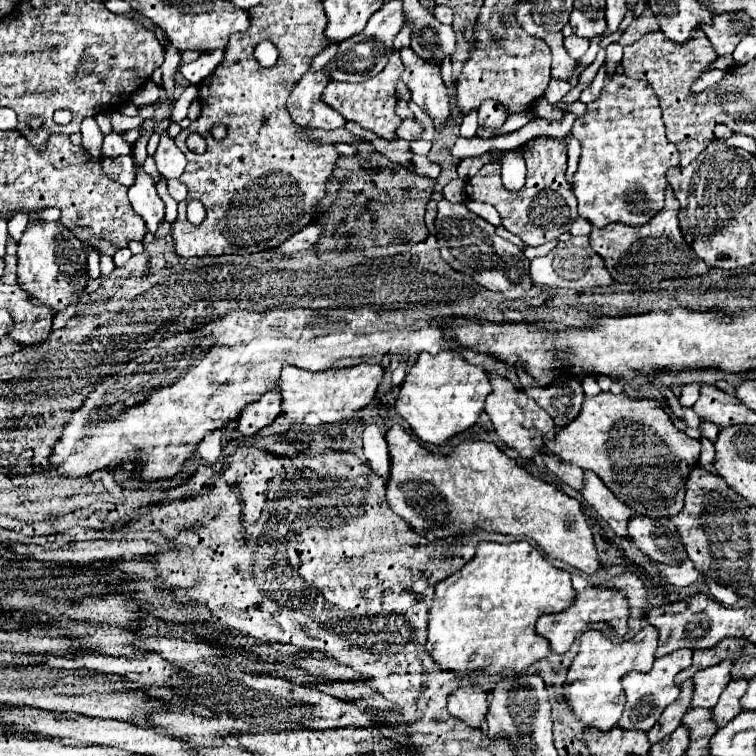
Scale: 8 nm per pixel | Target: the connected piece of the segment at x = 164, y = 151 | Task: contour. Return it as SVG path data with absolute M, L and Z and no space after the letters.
M162 133L160 137L160 145L158 145L158 151L154 155L154 161L156 161L156 167L158 167L158 173L166 179L176 179L182 175L184 167L186 167L186 157L184 153L176 147L174 139L168 137L168 133Z

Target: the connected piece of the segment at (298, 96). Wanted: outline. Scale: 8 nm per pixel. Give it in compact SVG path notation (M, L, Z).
M322 69L318 73L302 75L302 79L294 85L294 93L290 93L286 107L296 125L310 129L338 129L346 125L342 115L320 99L328 83L326 77L328 75Z

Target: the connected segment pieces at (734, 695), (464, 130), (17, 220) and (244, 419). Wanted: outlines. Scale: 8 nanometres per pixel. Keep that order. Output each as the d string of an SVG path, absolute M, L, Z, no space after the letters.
M736 679L730 681L726 685L726 689L722 691L716 707L712 709L712 719L716 723L716 727L726 727L728 721L732 721L742 709L740 709L740 697L746 691L746 679Z
M471 111L465 116L460 127L459 137L471 139L476 135L478 129L477 111Z
M24 211L16 213L16 215L8 221L8 235L10 235L10 237L14 237L14 241L16 241L16 243L20 241L22 233L26 231L28 221L30 221L30 219L28 219L28 213L24 213Z
M276 387L274 391L268 391L256 403L250 403L242 411L242 415L238 419L238 433L242 437L254 437L260 429L268 427L280 413L282 413L280 391Z

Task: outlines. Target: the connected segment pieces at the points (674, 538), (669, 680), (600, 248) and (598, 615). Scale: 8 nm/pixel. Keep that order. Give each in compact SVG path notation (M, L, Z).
M632 517L628 525L630 537L636 547L646 553L656 563L680 565L688 559L682 539L670 519L650 519L650 517Z
M678 649L666 657L656 659L648 673L630 671L626 677L622 677L622 689L626 695L626 703L624 703L624 713L616 727L622 727L626 731L650 731L654 727L654 723L658 721L660 713L664 711L664 707L668 707L680 695L680 687L674 683L674 677L682 669L690 667L690 663L692 663L692 651Z
M666 187L666 207L650 223L642 227L628 227L622 223L612 223L602 229L598 227L592 229L590 245L604 259L604 265L610 271L614 281L644 287L646 283L660 283L664 279L702 275L710 269L686 245L678 227L678 211L680 211L680 205L674 197L674 191Z
M572 573L572 585L576 591L576 601L560 613L544 613L538 621L536 621L536 633L544 639L548 639L550 649L554 653L566 653L570 649L570 645L574 643L576 635L580 631L584 631L584 627L588 623L608 623L614 633L618 637L624 637L628 631L628 603L624 593L608 589L608 587L590 587L586 581L574 581L574 573Z

